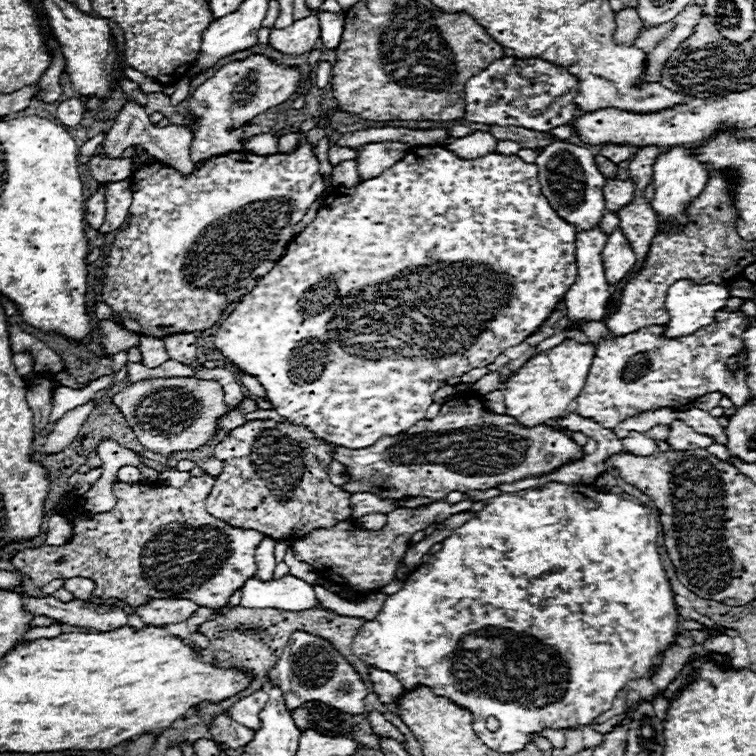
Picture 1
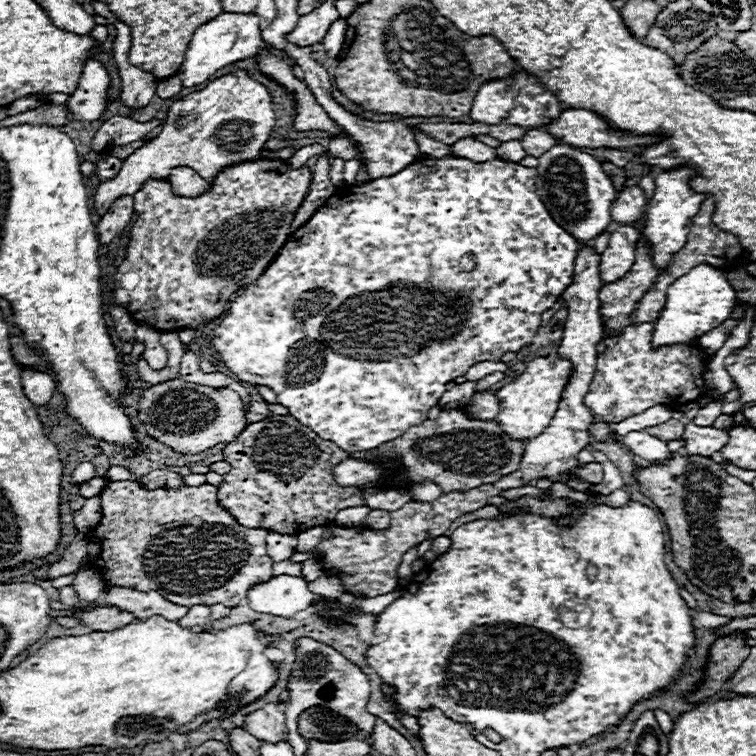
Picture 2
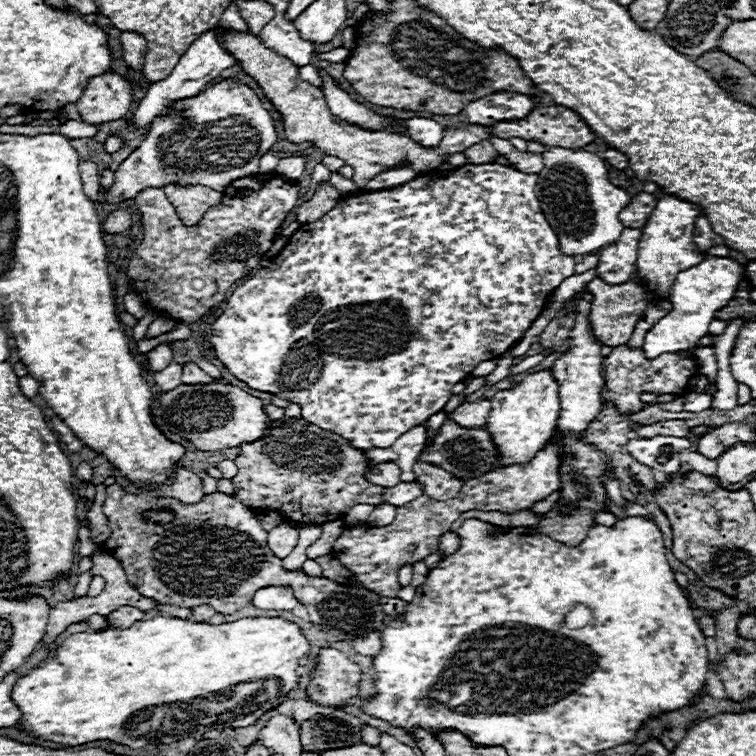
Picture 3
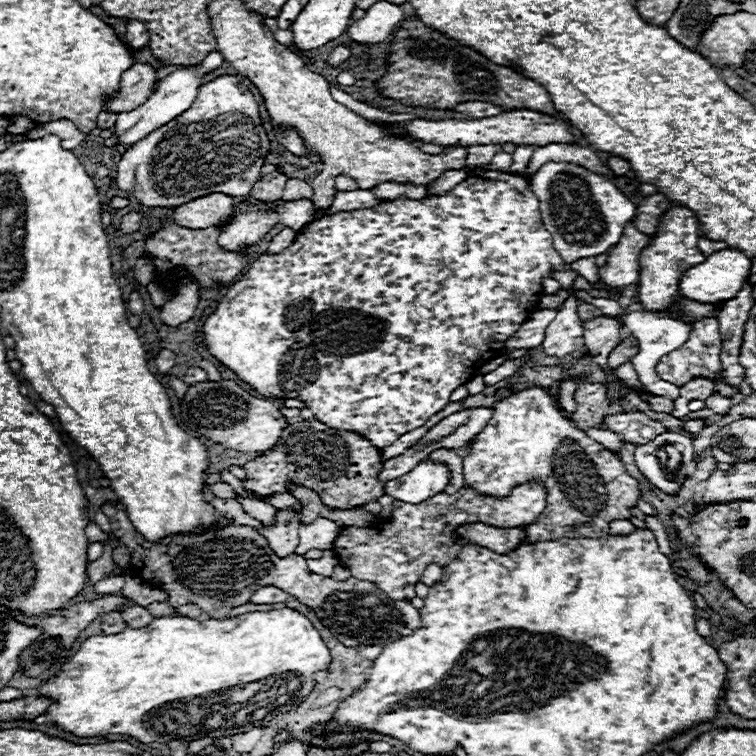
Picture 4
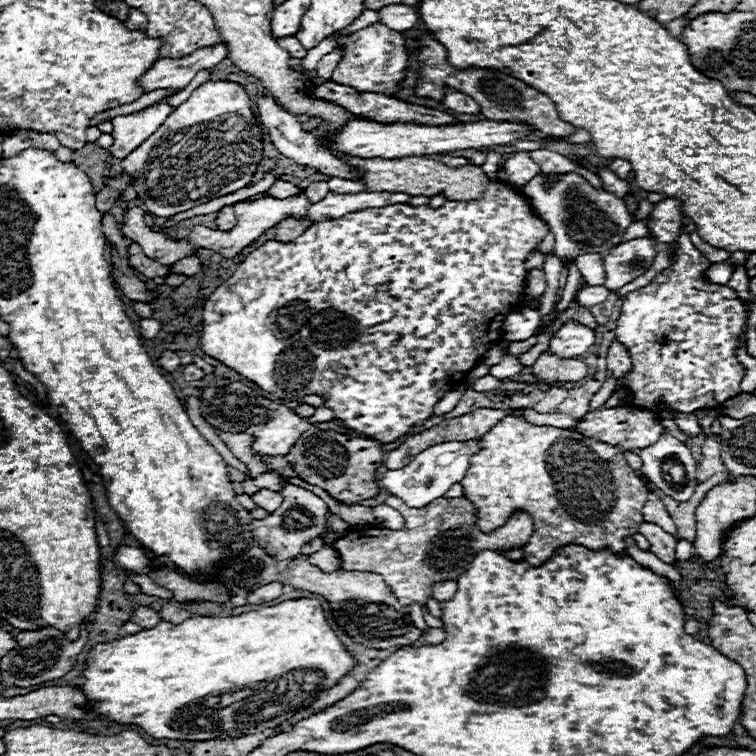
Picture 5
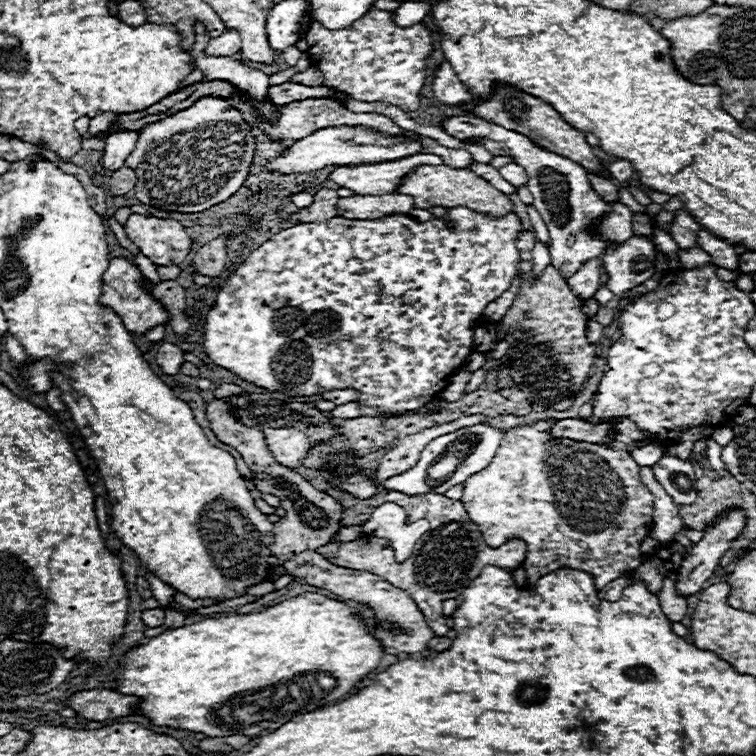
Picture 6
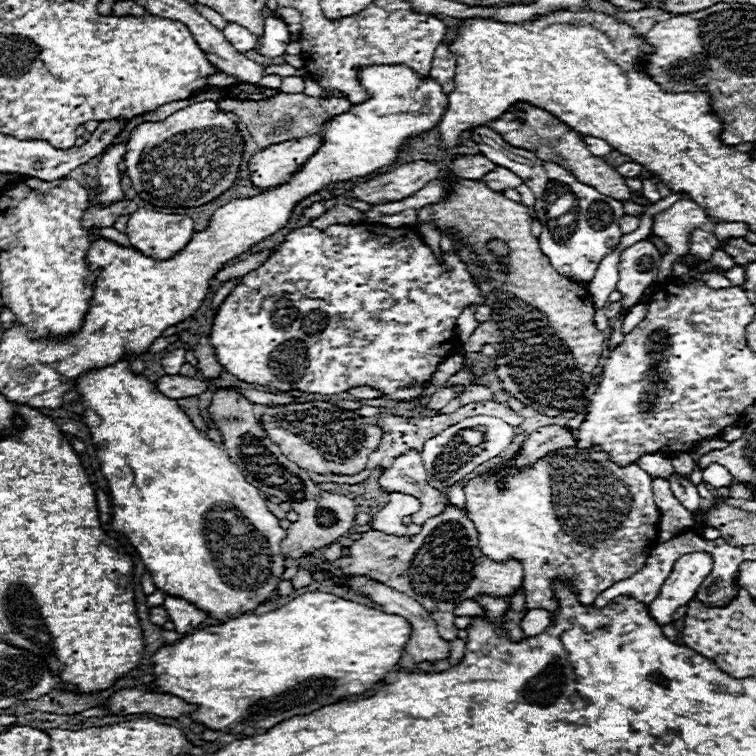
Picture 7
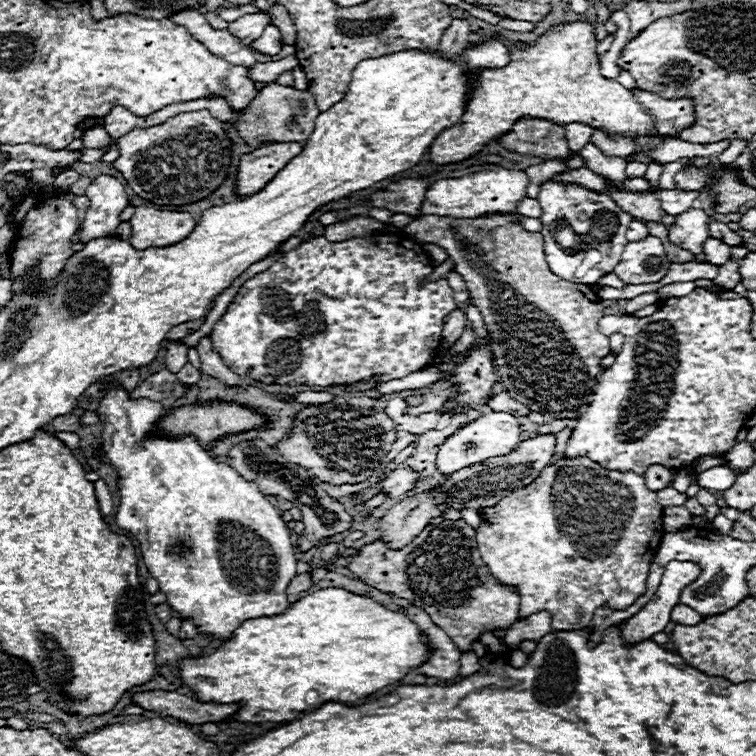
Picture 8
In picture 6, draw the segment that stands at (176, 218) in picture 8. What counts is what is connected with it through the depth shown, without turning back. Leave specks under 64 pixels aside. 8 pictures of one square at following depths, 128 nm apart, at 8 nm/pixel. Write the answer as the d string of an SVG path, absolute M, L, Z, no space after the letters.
M132 214L124 224L126 236L158 266L180 264L192 246L186 228L178 220Z

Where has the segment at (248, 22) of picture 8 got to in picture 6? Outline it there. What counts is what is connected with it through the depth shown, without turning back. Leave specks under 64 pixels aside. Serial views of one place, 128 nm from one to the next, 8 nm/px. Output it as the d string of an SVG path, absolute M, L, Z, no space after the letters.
M226 30L224 34L220 34L218 38L212 38L206 52L210 56L232 56L236 52L240 52L242 46L242 38L236 30Z

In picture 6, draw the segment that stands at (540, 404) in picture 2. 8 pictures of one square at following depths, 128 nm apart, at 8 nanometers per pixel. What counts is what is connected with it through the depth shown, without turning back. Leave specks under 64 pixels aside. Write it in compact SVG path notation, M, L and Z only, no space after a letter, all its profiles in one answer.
M518 428L518 430L508 430L496 458L492 460L492 464L488 464L486 468L482 468L480 472L472 474L466 482L464 482L464 496L462 496L464 508L468 512L468 516L472 518L474 524L478 524L484 542L490 548L500 548L504 542L520 538L526 542L526 560L524 560L524 570L528 572L528 584L534 586L542 576L558 570L558 568L574 568L574 570L584 570L590 572L594 582L596 582L596 590L602 590L608 582L620 578L624 572L632 572L636 570L642 562L644 556L640 552L640 544L642 540L646 540L650 536L652 530L652 514L654 514L654 496L652 492L646 488L646 484L640 480L640 466L632 460L628 450L614 450L614 448L606 448L600 444L590 444L590 442L574 442L574 440L552 440L548 442L548 432L538 432L538 428Z

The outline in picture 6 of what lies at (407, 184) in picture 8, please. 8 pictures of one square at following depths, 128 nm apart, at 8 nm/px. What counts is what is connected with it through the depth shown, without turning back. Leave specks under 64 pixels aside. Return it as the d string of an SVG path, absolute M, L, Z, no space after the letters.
M414 154L394 162L380 162L370 166L340 166L330 174L330 180L342 188L352 190L358 196L382 196L396 192L402 180L418 166L442 164L440 156L434 154Z

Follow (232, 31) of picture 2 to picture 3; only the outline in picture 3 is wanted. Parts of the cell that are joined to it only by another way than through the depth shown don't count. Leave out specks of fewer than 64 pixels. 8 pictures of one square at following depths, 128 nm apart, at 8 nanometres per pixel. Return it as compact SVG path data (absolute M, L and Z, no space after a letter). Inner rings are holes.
M230 2L228 10L224 12L224 16L222 16L222 20L220 20L218 26L222 26L222 28L230 28L230 30L248 30L246 22L244 22L242 16L240 16L240 10L238 10L236 2ZM214 30L206 32L204 36L200 36L200 40L196 40L196 44L192 44L192 48L188 48L188 52L180 58L180 62L176 64L176 68L174 68L174 72L170 76L166 76L164 80L154 82L148 88L148 92L140 100L138 108L134 110L134 116L128 120L128 124L134 124L136 128L144 128L144 126L152 124L152 120L156 116L166 116L172 110L174 102L178 102L182 98L198 96L202 92L204 84L208 84L212 78L220 76L222 70L226 70L226 68L230 68L234 64L236 64L236 60L226 50L222 50L222 46L216 40Z

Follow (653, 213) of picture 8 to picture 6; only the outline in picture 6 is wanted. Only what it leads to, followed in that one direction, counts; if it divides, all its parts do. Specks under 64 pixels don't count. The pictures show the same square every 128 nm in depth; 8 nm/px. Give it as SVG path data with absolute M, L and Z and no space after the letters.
M502 86L496 90L496 94L492 96L492 100L484 102L484 104L478 104L474 108L474 114L480 116L482 120L488 120L492 124L500 124L502 128L508 128L508 130L514 130L514 132L520 132L524 136L528 136L530 140L534 140L538 146L546 148L548 152L554 152L554 154L560 154L564 158L570 158L572 162L580 164L586 172L590 174L598 174L602 176L602 164L600 160L594 156L592 148L586 144L586 138L582 132L578 132L576 128L572 128L570 124L566 124L558 112L546 104L544 100L540 98L534 98L534 96L528 96L516 88L510 88L510 86Z

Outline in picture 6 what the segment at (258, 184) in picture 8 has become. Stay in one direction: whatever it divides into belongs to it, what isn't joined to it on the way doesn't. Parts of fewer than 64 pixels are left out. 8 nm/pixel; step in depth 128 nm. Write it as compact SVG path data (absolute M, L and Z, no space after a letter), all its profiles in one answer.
M340 126L340 128L322 128L312 136L292 142L278 158L266 162L266 172L278 174L306 174L314 170L322 170L326 166L348 166L348 164L370 164L384 160L398 160L404 156L412 156L412 152L420 152L418 142L408 142L396 136L384 136L376 130L364 126Z

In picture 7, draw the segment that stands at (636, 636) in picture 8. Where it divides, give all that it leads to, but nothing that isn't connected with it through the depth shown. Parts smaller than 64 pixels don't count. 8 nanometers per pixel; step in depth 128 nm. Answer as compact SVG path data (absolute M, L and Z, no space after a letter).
M694 552L676 560L672 572L664 580L658 596L648 604L648 614L658 626L672 622L672 614L688 604L698 586L712 570L712 558L706 552Z

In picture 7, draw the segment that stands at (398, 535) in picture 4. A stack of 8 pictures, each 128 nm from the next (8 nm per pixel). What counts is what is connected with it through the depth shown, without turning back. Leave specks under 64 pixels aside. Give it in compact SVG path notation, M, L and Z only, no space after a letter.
M448 506L434 518L428 518L422 532L408 540L380 532L364 532L362 538L350 546L350 554L332 562L332 566L340 568L346 576L366 576L378 584L412 596L428 608L444 640L458 638L458 628L454 626L456 604L474 600L476 596L512 598L522 586L522 564L518 560L496 564L484 558L478 548L476 526L468 520L464 510L454 506Z

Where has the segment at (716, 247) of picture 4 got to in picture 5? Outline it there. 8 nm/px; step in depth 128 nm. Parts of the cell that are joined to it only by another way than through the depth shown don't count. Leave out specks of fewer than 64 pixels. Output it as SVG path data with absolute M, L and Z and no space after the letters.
M696 230L690 232L690 240L692 240L692 244L694 244L700 252L704 252L704 256L706 256L710 262L726 262L726 260L730 258L730 254L728 254L726 250L714 248L714 246L710 246L708 242L704 242L704 240L698 236Z

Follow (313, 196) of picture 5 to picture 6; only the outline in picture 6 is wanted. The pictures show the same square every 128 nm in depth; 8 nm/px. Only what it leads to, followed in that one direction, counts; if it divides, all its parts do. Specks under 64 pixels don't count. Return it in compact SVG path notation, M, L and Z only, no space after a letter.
M322 188L314 196L314 204L310 208L300 210L298 214L292 214L292 218L298 222L326 222L339 215L336 207L338 200L336 190Z

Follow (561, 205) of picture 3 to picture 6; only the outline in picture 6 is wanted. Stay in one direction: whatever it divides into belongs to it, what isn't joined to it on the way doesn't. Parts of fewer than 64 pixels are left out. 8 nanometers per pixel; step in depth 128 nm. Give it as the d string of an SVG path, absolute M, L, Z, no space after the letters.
M614 202L612 206L614 206L612 214L608 214L608 216L604 216L604 220L600 220L598 234L602 238L608 238L610 242L614 242L614 240L624 242L632 236L632 212L620 202Z

